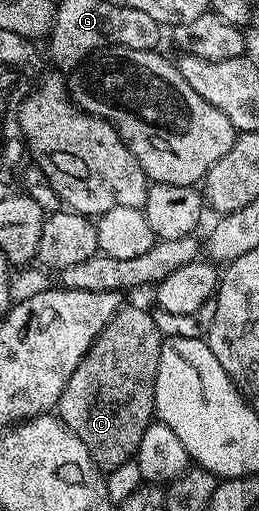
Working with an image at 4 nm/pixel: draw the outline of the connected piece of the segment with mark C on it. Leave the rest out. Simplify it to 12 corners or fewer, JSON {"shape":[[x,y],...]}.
{"shape":[[124,306],[56,409],[103,470],[138,455],[163,343]]}

